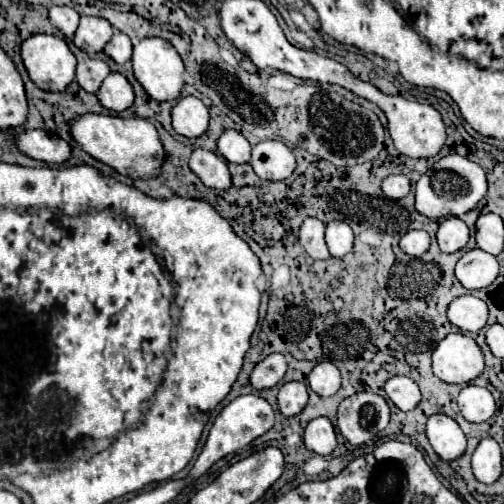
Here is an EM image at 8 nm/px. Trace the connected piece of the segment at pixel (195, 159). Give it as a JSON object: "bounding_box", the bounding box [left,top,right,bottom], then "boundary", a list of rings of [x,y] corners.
{"bounding_box":[190,149,230,189],"boundary":[[[194,149],[190,155],[190,169],[198,175],[198,179],[212,189],[228,189],[230,187],[230,171],[226,163],[212,151]]]}

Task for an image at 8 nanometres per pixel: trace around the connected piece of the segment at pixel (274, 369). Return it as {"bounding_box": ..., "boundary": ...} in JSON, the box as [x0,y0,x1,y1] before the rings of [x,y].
{"bounding_box":[250,353,288,389],"boundary":[[[272,353],[254,367],[250,375],[250,383],[254,389],[270,389],[282,381],[286,369],[288,369],[286,357],[282,353]]]}

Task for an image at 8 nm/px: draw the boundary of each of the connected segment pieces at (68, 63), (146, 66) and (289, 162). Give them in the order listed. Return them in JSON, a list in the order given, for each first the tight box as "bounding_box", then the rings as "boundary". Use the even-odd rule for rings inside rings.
[{"bounding_box":[20,35,76,91],"boundary":[[[32,35],[20,47],[32,83],[44,91],[64,91],[74,79],[76,57],[66,41],[54,35]]]},{"bounding_box":[132,37,184,101],"boundary":[[[160,37],[134,43],[132,71],[144,91],[156,101],[176,99],[184,85],[184,63],[176,49]]]},{"bounding_box":[250,139,296,181],"boundary":[[[278,139],[274,141],[260,141],[252,147],[250,165],[260,179],[268,181],[282,181],[292,175],[296,161],[292,151]]]}]

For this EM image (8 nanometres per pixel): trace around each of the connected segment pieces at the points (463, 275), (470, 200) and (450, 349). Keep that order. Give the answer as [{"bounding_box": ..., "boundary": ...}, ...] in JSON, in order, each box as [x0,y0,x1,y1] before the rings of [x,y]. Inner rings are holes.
[{"bounding_box":[456,249,498,289],"boundary":[[[482,249],[466,251],[456,263],[456,279],[466,289],[488,287],[498,277],[498,261]]]},{"bounding_box":[414,153,486,219],"boundary":[[[456,153],[442,157],[434,163],[414,185],[416,191],[416,211],[426,217],[442,219],[442,217],[458,217],[478,205],[478,201],[486,195],[486,175],[480,165],[474,161],[460,157]]]},{"bounding_box":[432,333,484,383],"boundary":[[[464,333],[446,335],[432,353],[434,375],[444,383],[468,383],[484,369],[484,355]]]}]

